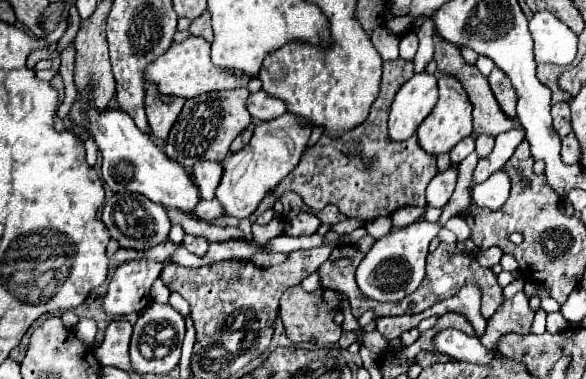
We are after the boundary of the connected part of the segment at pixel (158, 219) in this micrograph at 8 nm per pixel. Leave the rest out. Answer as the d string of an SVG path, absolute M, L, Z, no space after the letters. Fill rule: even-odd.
M113 194L111 198L105 200L103 204L103 222L109 228L111 238L119 240L121 248L137 248L137 250L145 250L151 248L153 244L159 244L161 240L167 238L169 234L169 216L165 212L165 208L153 200L149 200L147 196L141 194Z

